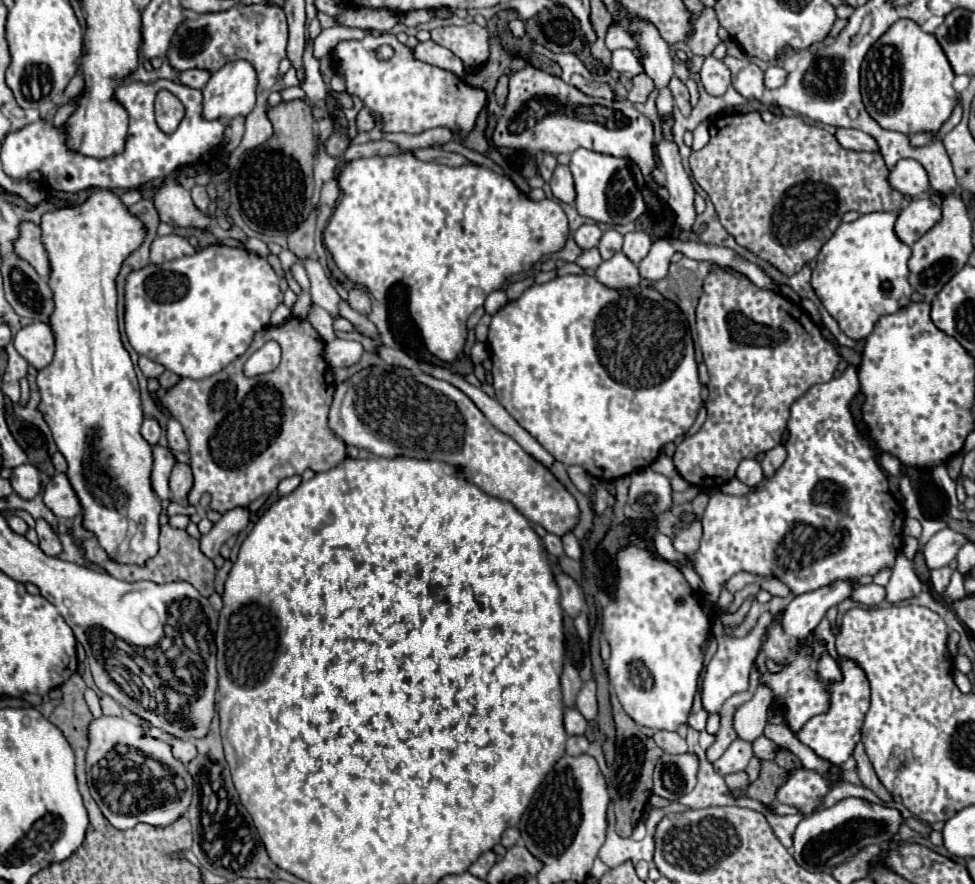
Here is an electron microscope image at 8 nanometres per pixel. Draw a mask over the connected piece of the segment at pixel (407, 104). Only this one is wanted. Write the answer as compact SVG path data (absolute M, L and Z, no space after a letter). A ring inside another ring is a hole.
M367 34L361 42L345 40L333 48L333 68L345 78L347 94L353 94L363 102L363 108L357 114L357 130L373 130L377 114L383 120L383 132L421 134L423 130L443 126L453 130L453 134L467 138L475 128L477 116L487 106L487 92L465 84L451 70L419 62L411 50L413 48L401 44L395 34ZM381 44L389 44L395 50L393 58L387 62L375 58L375 48Z

